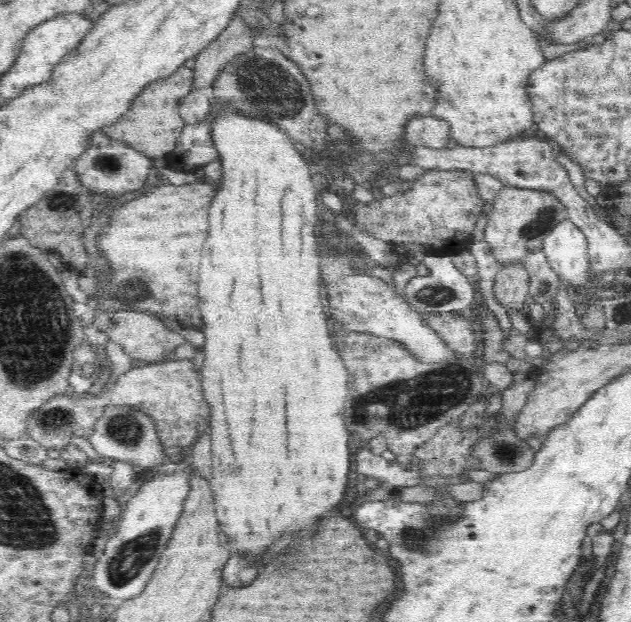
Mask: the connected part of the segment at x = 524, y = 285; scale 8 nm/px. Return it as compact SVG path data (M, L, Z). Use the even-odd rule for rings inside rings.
M522 262L504 265L495 277L493 294L503 307L525 312L529 303L529 275Z

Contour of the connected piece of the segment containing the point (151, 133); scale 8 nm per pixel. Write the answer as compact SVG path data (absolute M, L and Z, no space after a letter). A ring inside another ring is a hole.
M179 66L174 74L148 83L142 92L132 101L130 110L118 119L118 124L110 124L102 128L104 135L110 139L120 141L138 152L148 156L151 160L168 157L177 146L181 130L185 126L179 113L178 98L186 96L193 88L194 71Z

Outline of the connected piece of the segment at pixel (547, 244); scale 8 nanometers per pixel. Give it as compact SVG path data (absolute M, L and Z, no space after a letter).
M570 220L557 224L544 236L542 251L552 271L575 288L594 282L598 276L590 269L587 238Z

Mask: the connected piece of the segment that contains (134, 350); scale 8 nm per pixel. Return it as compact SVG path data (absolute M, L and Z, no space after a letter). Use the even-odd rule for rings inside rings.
M112 310L93 313L91 318L92 324L106 333L110 341L126 350L132 359L144 360L149 364L165 360L177 346L186 342L184 336L163 324L163 318L152 313L140 312L140 310Z

